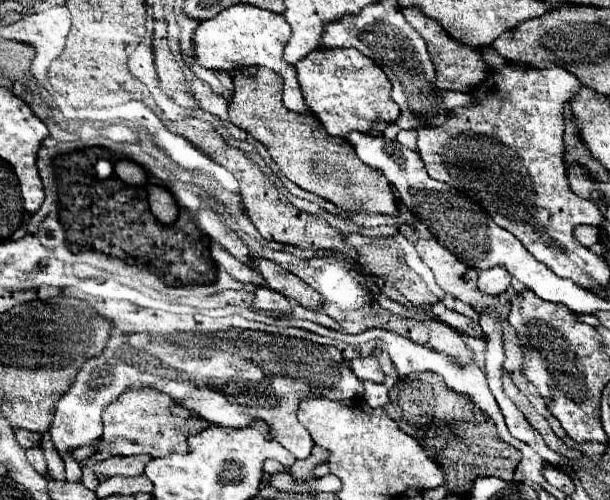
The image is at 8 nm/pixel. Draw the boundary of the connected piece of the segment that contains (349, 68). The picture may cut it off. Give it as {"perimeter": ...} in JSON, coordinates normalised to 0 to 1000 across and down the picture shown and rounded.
{"perimeter":[[[526,96],[484,128],[487,160],[503,212],[543,272],[566,276],[572,264],[611,264],[618,244],[648,244],[657,232],[641,196],[641,164],[631,144],[582,96]]]}

